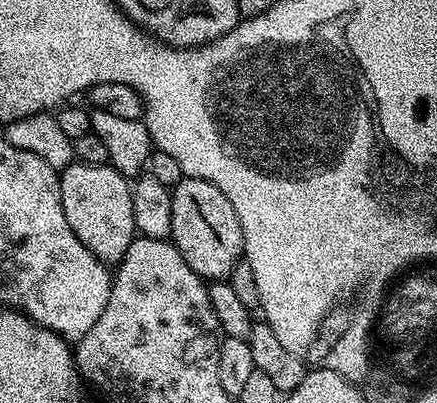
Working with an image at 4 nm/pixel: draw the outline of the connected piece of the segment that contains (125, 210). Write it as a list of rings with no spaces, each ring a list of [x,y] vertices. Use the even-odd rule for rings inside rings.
[[[73,161],[69,167],[60,174],[60,181],[62,184],[62,203],[64,204],[64,217],[68,219],[68,224],[72,224],[72,232],[78,234],[80,244],[84,244],[84,248],[88,248],[88,252],[92,252],[96,257],[103,260],[121,260],[126,255],[126,243],[130,242],[136,237],[136,231],[134,228],[134,217],[132,216],[132,196],[128,192],[127,179],[121,177],[117,170],[113,168],[103,168],[100,166],[93,166],[92,164],[84,164],[80,161]]]

